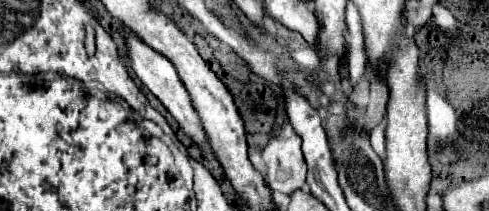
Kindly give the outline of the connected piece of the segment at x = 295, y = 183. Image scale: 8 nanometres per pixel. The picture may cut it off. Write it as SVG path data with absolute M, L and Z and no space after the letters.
M272 134L266 148L262 150L268 186L274 192L290 194L302 188L306 182L306 162L300 146L302 138L298 134L292 134L290 138Z

